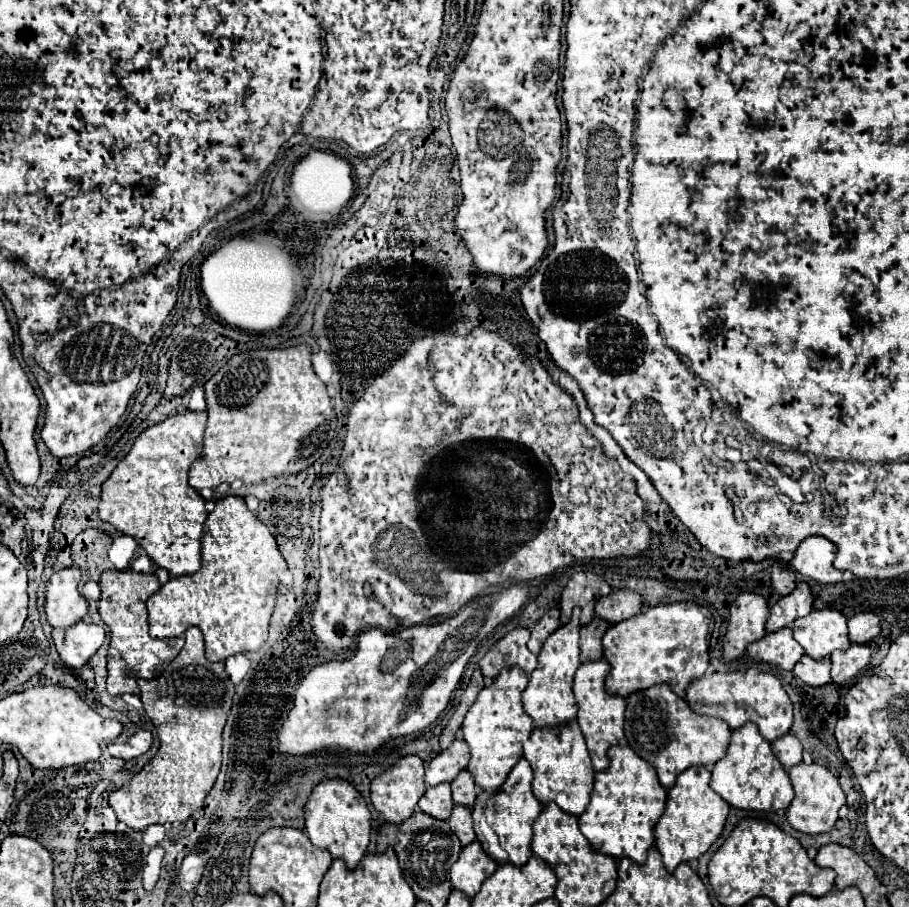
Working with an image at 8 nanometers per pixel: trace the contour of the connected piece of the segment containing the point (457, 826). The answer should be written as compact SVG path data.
M454 805L448 823L452 825L452 831L458 835L462 845L468 845L468 843L472 843L476 839L474 825L472 825L472 811L468 807Z

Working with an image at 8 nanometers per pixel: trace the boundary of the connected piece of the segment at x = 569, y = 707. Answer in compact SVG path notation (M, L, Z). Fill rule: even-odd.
M580 607L574 609L570 621L562 627L558 627L552 637L546 639L540 655L538 655L538 667L532 671L528 687L522 693L524 709L534 719L536 727L556 727L560 723L568 723L576 719L576 699L572 693L572 677L580 665Z

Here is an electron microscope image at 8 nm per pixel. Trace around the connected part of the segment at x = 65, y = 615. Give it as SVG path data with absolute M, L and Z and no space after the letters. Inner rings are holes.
M74 567L54 573L46 589L46 615L52 627L68 629L88 613L88 601L78 593L80 571Z

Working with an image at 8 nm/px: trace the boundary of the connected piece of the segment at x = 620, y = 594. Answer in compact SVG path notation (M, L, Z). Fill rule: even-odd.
M618 589L596 601L596 615L610 623L624 621L642 611L642 595L632 589Z

